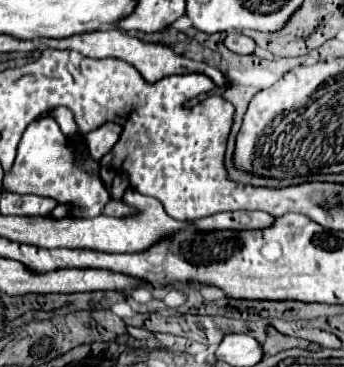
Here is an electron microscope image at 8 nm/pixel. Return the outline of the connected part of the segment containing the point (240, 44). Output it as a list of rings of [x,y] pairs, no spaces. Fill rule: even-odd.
[[[227,34],[223,44],[235,54],[253,54],[255,50],[255,42],[243,34]]]

